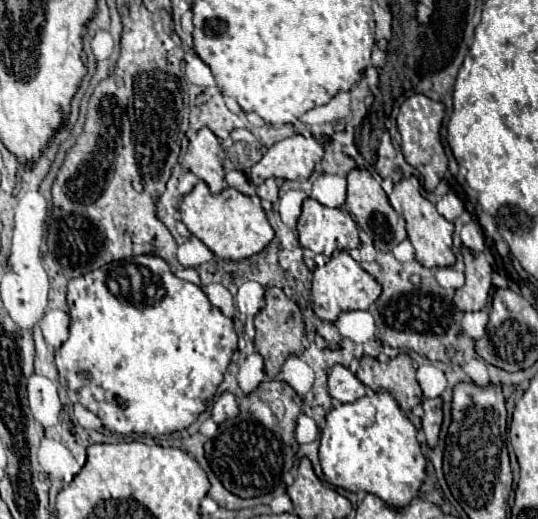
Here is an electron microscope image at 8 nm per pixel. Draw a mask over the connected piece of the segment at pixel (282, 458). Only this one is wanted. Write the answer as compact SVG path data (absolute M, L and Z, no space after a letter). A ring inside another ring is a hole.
M268 381L240 401L238 417L218 425L218 433L206 441L204 449L214 475L230 493L244 499L252 499L272 493L284 481L284 475L292 469L292 459L298 451L294 427L300 411L302 399L294 393L294 389L288 383ZM274 399L280 399L286 407L280 419L272 413L268 405L268 401Z

